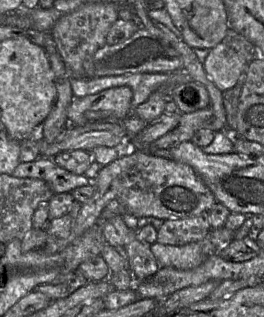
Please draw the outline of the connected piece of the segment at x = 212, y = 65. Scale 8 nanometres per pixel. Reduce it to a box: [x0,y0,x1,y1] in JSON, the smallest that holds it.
[203,41,248,92]

